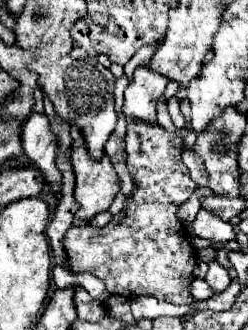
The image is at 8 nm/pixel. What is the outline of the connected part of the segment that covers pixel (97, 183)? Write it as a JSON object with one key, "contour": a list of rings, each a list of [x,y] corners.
{"contour":[[[70,129],[70,135],[72,135],[72,141],[74,141],[72,143],[72,167],[74,167],[74,173],[76,173],[74,197],[80,203],[80,209],[78,209],[76,217],[88,221],[96,213],[102,213],[102,211],[106,211],[110,207],[114,195],[120,191],[120,181],[118,181],[118,175],[116,175],[114,165],[108,159],[108,155],[102,155],[100,159],[92,159],[92,155],[88,153],[86,141],[82,137],[82,131],[72,131]]]}

